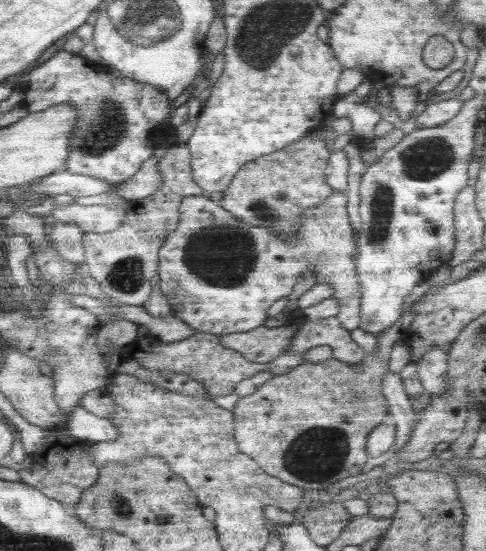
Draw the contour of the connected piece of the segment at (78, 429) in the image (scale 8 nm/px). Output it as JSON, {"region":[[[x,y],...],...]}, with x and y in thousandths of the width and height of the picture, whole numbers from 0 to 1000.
{"region":[[[163,733],[148,740],[140,755],[138,780],[152,795],[191,804],[239,799],[245,793],[243,780],[226,762],[181,750]]]}

